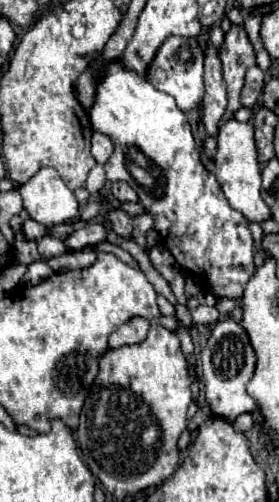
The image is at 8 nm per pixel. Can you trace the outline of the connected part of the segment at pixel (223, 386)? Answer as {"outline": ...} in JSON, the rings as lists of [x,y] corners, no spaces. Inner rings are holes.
{"outline":[[[234,319],[218,321],[208,337],[206,349],[200,353],[200,361],[206,403],[212,407],[214,415],[234,421],[238,415],[258,409],[258,401],[246,393],[246,385],[250,383],[256,369],[256,353],[246,329],[240,323],[236,323]]]}

